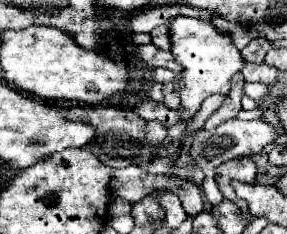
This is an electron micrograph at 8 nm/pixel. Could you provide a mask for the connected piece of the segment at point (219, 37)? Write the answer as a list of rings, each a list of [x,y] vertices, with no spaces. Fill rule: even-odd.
[[[176,16],[168,22],[168,34],[172,40],[172,56],[178,66],[182,66],[182,72],[178,72],[174,86],[180,96],[180,120],[190,120],[202,102],[212,94],[226,96],[230,90],[230,80],[236,72],[242,70],[244,58],[240,50],[234,46],[230,32],[222,32],[216,28],[210,20],[198,20],[198,18],[186,18]],[[184,84],[184,88],[182,88]]]

